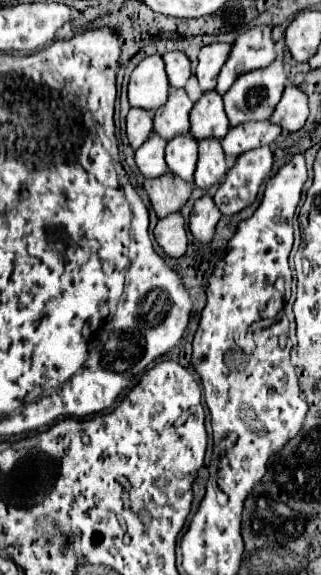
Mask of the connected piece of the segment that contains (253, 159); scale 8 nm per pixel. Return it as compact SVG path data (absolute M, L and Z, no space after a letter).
M261 146L241 154L213 196L221 214L231 216L253 204L263 178L271 172L271 166L273 152L269 146Z

